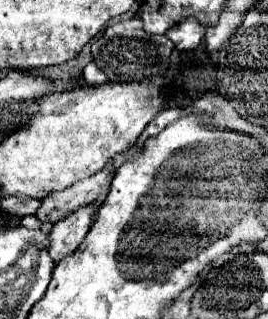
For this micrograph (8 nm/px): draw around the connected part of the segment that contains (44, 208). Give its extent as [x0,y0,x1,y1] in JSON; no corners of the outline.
[35,163,111,223]

